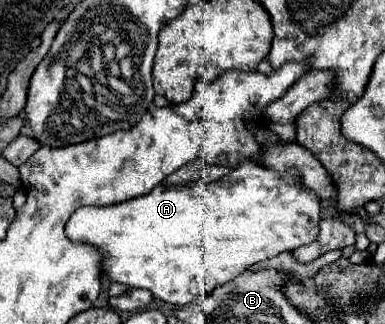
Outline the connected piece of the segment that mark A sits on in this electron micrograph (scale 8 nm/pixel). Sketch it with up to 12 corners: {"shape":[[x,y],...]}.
{"shape":[[247,159],[79,207],[65,233],[185,305],[315,241],[319,197]]}

